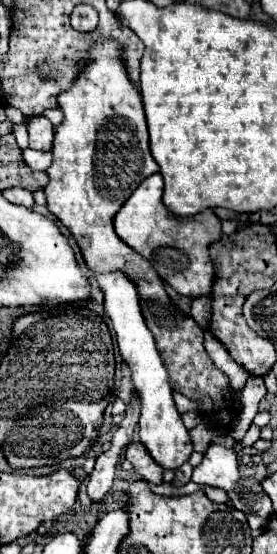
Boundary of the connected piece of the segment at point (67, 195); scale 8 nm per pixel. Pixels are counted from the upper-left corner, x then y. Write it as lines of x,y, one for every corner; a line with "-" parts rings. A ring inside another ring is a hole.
105,41
101,45
95,45
89,53
89,63
83,67
81,75
77,77
77,83
65,93
59,95
59,109
65,115
65,121
55,127
55,143
53,143
53,163
47,169
49,183
45,187
47,195
47,209
71,231
75,237
87,269
93,273
111,273
111,271
121,271
129,279
133,279
139,297
141,297
141,311
145,317
145,323
149,331
155,337
157,349
161,353
163,365
169,373
169,383
173,391
183,393
185,397
199,401
205,395
211,397
213,401
213,411
205,413
205,421
211,423
215,429
225,429
225,417
235,415
235,393
229,387
229,377
217,369
207,355
203,347
203,329
175,307
175,303
169,299
163,279
157,275
157,271
151,267
149,261
145,261
137,251
133,251
129,245
125,245
115,229
113,229
113,217
119,213
123,203
131,197
133,189
141,185
149,175
159,173
159,165
151,157
149,151
149,135
147,135
147,123
145,123
145,113
143,113
143,101
139,91
133,87
131,79
127,77
125,65
121,61
121,47
117,41

